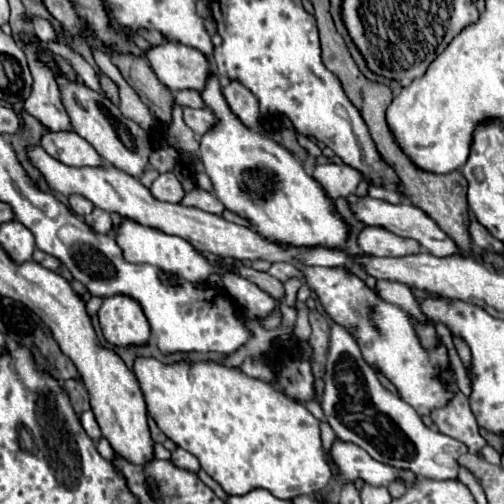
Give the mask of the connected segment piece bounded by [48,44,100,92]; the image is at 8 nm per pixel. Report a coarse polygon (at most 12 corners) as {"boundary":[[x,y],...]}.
{"boundary":[[48,44],[88,88],[100,92],[96,66],[70,46]]}

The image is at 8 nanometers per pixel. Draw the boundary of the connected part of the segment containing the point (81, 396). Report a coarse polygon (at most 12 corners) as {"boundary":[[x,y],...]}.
{"boundary":[[78,380],[66,386],[76,414],[90,410],[88,392]]}

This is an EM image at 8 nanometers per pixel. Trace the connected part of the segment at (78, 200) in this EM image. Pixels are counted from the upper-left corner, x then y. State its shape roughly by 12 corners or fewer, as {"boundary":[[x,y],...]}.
{"boundary":[[68,196],[78,216],[88,216],[94,204],[84,196]]}

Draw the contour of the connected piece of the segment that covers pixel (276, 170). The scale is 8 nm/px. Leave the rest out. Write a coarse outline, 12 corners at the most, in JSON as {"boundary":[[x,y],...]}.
{"boundary":[[210,72],[200,160],[224,208],[280,244],[340,248],[348,226]]}

